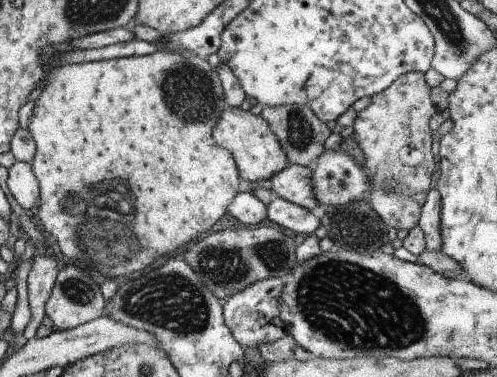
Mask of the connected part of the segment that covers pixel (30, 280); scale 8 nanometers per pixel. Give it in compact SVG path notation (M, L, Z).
M36 255L30 262L31 266L26 278L27 304L31 320L23 328L23 336L35 338L35 332L40 323L45 321L44 306L49 298L58 273L57 263L53 256Z

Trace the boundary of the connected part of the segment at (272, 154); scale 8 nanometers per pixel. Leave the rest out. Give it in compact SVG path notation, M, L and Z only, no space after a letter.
M225 106L213 126L211 136L223 150L231 154L238 175L247 182L269 180L273 174L287 168L287 158L279 146L279 140L260 115L253 115L239 107Z

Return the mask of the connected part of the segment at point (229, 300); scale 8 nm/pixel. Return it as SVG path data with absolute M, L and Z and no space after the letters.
M279 277L263 278L257 280L255 284L243 288L235 294L229 294L222 304L222 318L225 326L229 328L231 336L241 348L259 348L261 344L271 344L279 340L281 336L288 334L283 326L283 322L277 316L277 306L279 306L279 296L283 290L283 282Z

